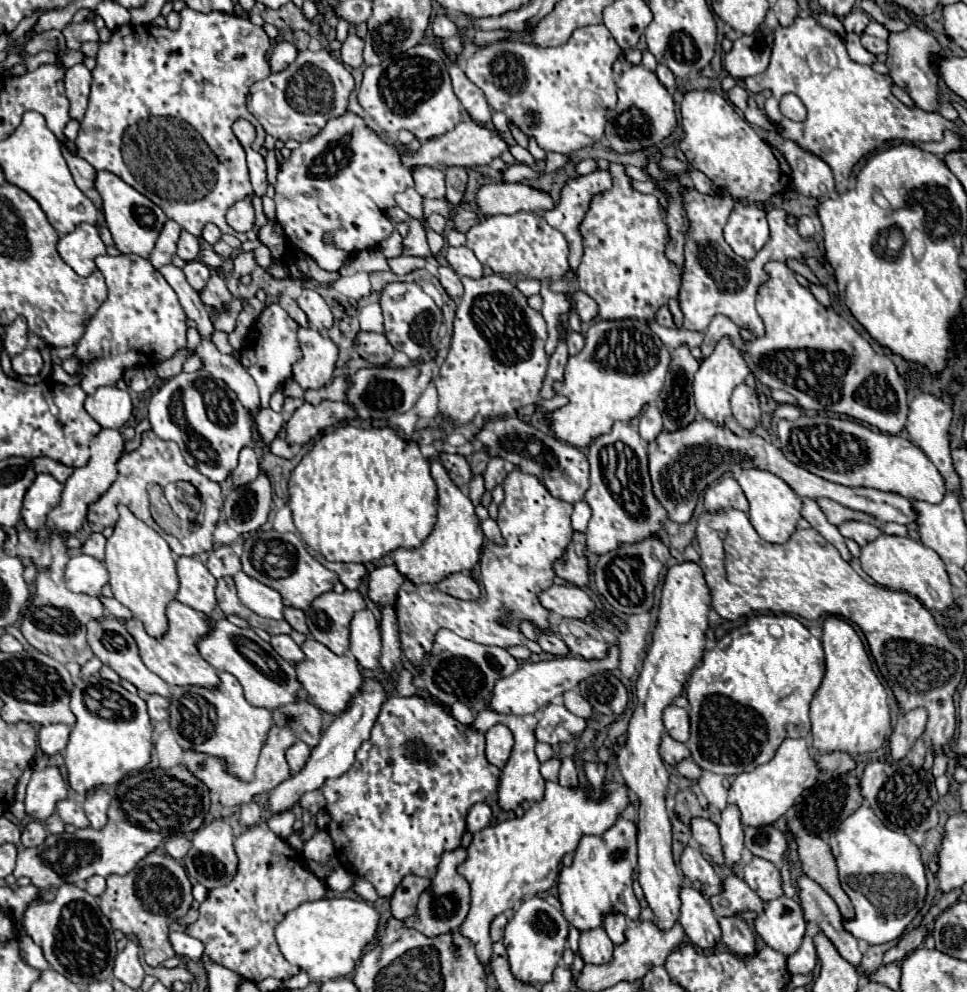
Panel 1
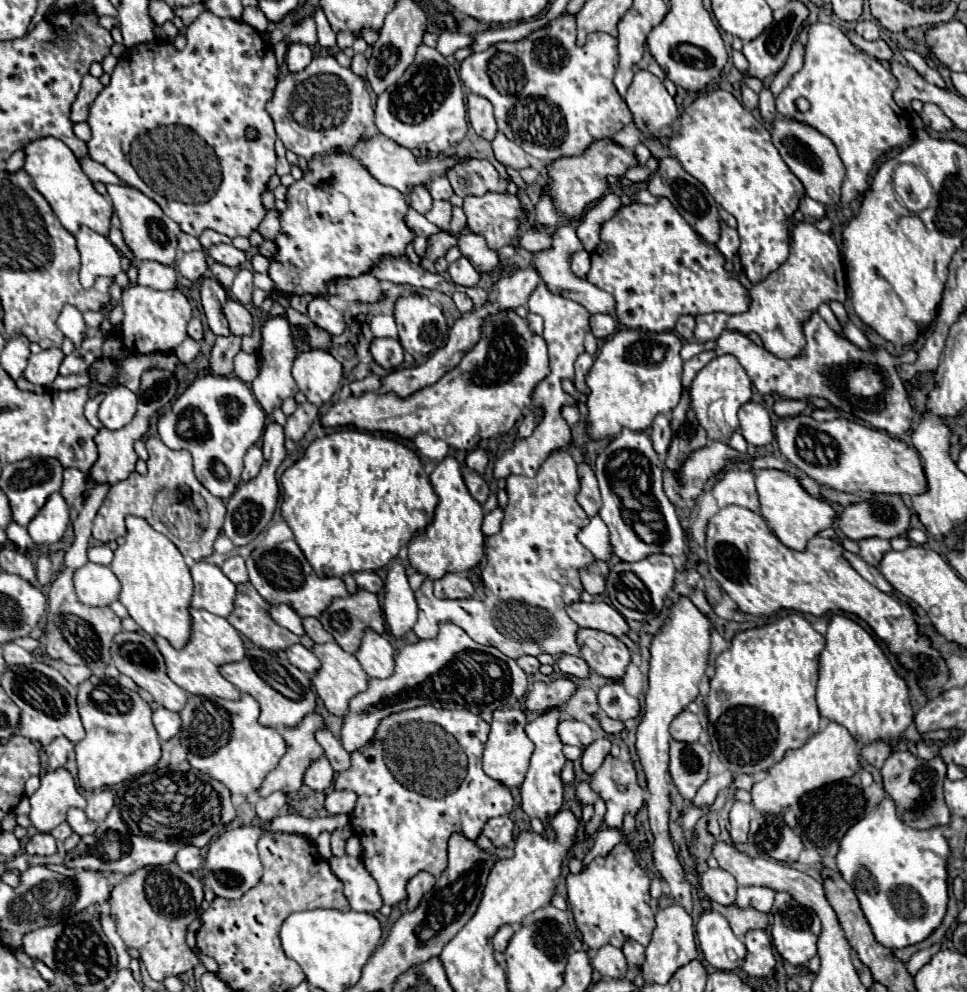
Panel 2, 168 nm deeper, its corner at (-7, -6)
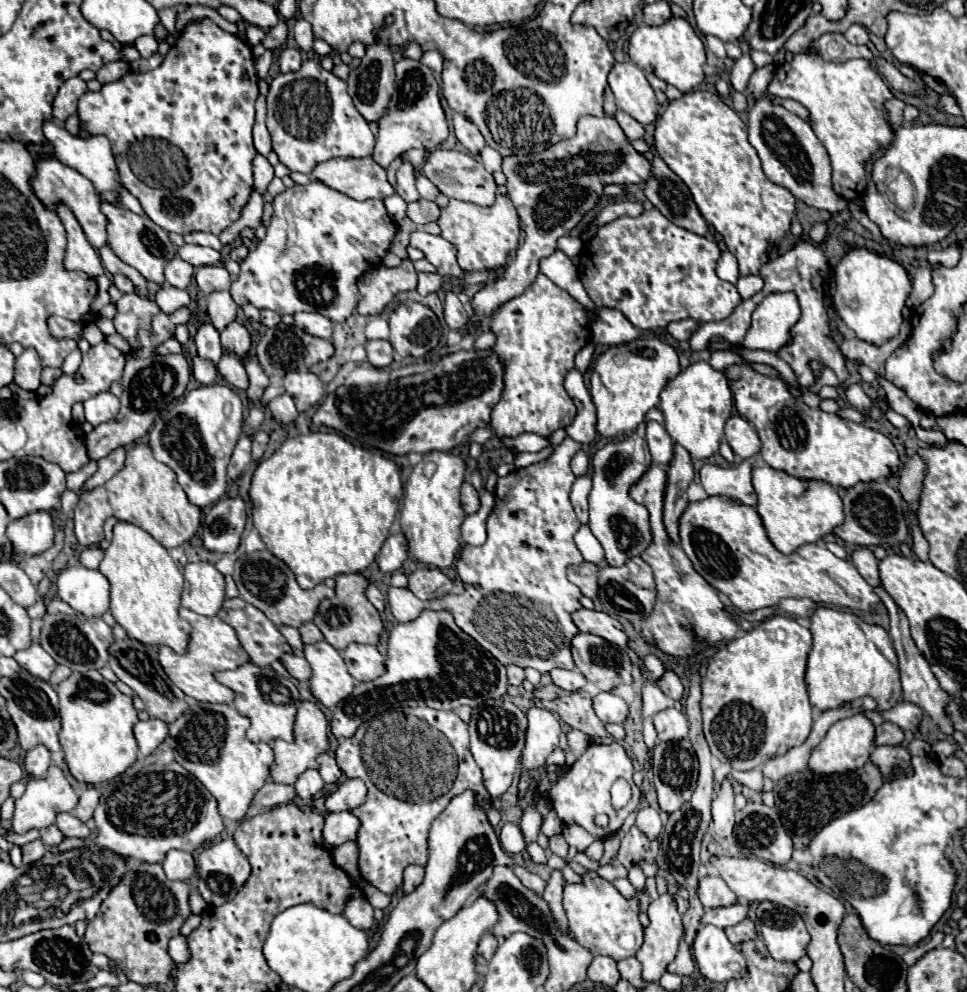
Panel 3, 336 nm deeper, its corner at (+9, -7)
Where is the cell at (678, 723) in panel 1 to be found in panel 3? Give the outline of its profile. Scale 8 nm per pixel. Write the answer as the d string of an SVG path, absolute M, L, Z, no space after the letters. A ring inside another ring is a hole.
M676 708L660 710L654 716L654 726L662 742L674 742L674 740L682 740L688 736L688 720Z

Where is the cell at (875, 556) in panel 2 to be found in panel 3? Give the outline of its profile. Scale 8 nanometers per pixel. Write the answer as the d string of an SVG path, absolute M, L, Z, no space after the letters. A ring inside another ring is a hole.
M856 548L850 554L850 562L854 564L854 568L858 570L858 574L870 584L870 586L878 586L878 558L872 554L870 548Z

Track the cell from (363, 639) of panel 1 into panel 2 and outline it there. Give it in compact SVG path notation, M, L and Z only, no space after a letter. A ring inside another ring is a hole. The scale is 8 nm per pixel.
M368 629L360 649L356 651L356 659L368 677L388 677L394 671L394 647L384 635Z

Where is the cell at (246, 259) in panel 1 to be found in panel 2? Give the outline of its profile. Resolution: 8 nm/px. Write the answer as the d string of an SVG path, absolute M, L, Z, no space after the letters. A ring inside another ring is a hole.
M240 269L236 273L236 279L230 287L230 295L242 303L242 305L248 305L252 303L252 291L254 291L254 285L252 285L252 271L248 269Z

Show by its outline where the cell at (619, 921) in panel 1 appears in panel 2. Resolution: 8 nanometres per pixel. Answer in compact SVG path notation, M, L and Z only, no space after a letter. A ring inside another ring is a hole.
M626 941L626 945L622 947L626 959L628 959L628 965L632 969L640 969L642 963L644 963L644 947L636 941Z

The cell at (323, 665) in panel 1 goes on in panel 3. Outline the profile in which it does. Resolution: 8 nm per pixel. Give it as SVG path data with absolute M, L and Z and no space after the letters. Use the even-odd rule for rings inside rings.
M328 642L304 644L304 658L312 666L310 692L322 706L332 708L352 692L354 678L348 674L338 650Z

